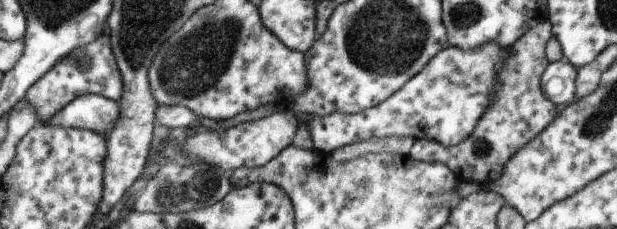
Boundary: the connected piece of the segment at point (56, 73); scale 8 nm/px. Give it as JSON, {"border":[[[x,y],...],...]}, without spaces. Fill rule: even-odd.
{"border":[[[105,30],[94,41],[73,49],[73,52],[54,65],[52,69],[37,82],[28,92],[25,100],[36,109],[38,113],[38,124],[42,120],[48,120],[60,113],[77,97],[88,94],[100,95],[118,102],[122,97],[122,75],[118,70],[118,63],[111,48],[111,39],[108,31]]]}

